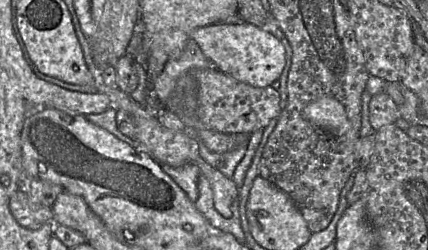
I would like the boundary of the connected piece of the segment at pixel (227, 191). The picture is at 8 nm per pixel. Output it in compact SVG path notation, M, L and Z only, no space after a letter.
M199 157L199 159L194 163L211 186L215 209L222 216L227 218L230 217L230 203L233 200L239 200L239 189L233 182L232 178L224 176L201 157Z

